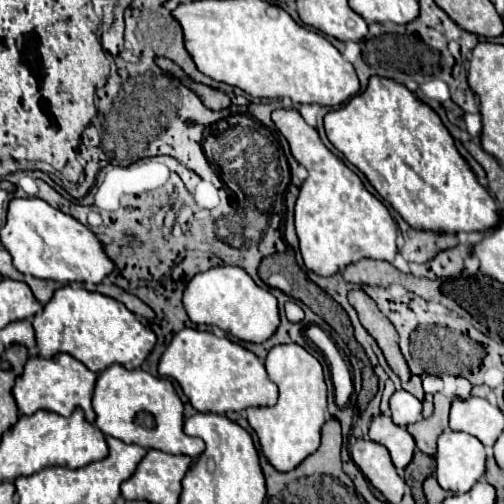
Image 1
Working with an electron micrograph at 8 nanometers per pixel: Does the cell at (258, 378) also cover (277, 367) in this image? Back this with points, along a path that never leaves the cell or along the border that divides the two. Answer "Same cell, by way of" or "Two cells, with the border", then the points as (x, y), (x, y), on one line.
Two cells, with the border (245, 412), (248, 407), (272, 406), (278, 400), (278, 385), (268, 377), (263, 360)

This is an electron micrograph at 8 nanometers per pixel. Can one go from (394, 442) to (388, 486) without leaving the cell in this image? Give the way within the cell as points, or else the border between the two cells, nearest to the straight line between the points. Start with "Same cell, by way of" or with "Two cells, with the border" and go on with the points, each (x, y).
Two cells, with the border (368, 439), (384, 445), (389, 451), (389, 456), (391, 456), (397, 472), (404, 475)

